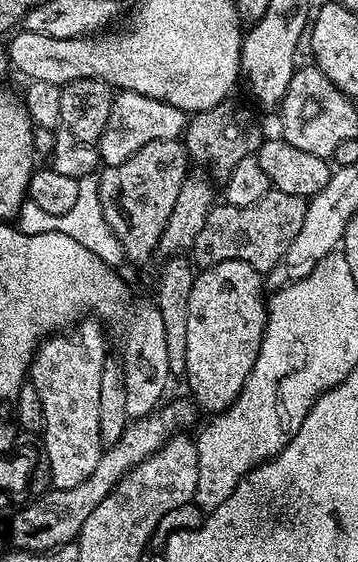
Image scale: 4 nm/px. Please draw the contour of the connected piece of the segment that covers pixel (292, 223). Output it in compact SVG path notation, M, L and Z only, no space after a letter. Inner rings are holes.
M271 189L260 201L256 201L256 205L216 205L210 210L206 228L202 230L201 266L207 268L235 259L252 265L259 273L266 273L269 267L277 268L288 245L292 245L296 233L300 233L300 225L304 225L306 204L303 196Z

